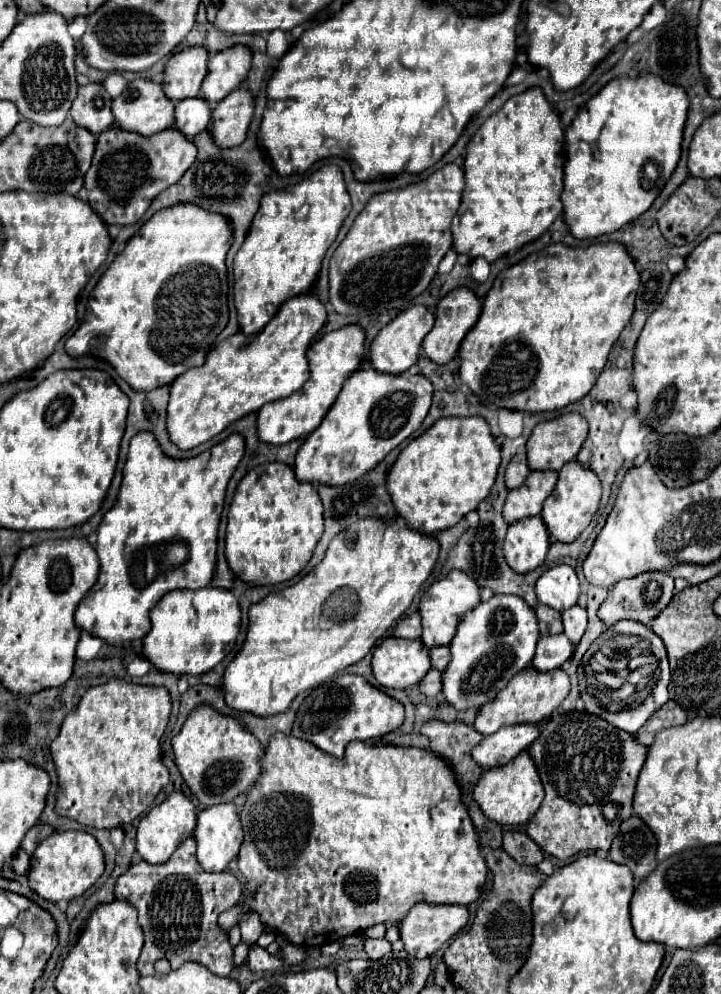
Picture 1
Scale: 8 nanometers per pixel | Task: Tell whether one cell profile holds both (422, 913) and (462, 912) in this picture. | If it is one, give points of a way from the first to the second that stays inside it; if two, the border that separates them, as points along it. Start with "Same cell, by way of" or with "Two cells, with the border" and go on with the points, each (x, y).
Same cell, by way of (442, 913)

